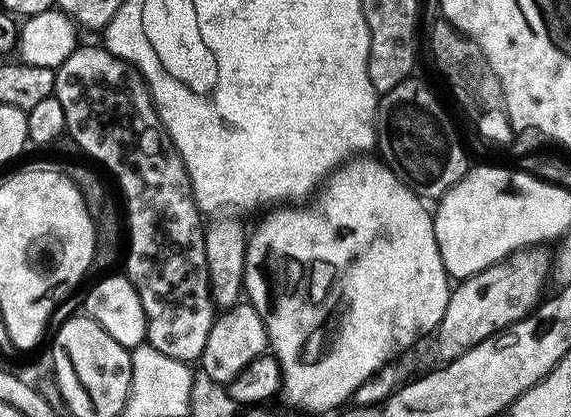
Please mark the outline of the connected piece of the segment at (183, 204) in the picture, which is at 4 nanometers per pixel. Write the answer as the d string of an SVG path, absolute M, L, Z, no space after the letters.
M84 44L82 47L75 49L69 59L55 69L55 92L54 96L61 103L61 111L65 111L65 123L67 124L66 132L71 133L71 137L92 157L92 162L100 161L105 168L111 169L113 176L119 180L119 185L123 188L123 197L127 200L127 213L125 209L125 229L131 232L131 250L126 250L125 261L127 257L127 269L125 276L133 283L137 295L141 295L141 303L145 307L147 316L147 339L146 344L150 348L161 351L161 355L169 355L178 361L188 363L198 362L201 351L205 351L205 339L209 339L209 327L215 322L217 316L217 306L214 298L211 297L211 275L207 270L207 256L205 255L205 228L204 218L201 216L201 210L198 203L195 202L195 195L191 192L191 180L187 174L187 168L181 155L175 150L175 145L171 141L171 136L163 128L159 113L155 109L155 101L151 98L151 89L147 85L143 74L130 65L129 62L121 60L120 57L114 57L105 47L99 49L95 45Z

